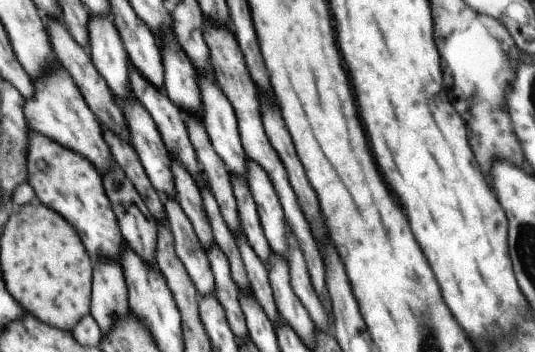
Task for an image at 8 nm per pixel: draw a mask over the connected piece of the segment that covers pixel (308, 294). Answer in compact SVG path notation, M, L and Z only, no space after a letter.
M287 223L286 229L287 243L290 244L290 254L285 258L287 259L289 267L290 287L292 288L293 294L300 300L304 309L308 312L316 329L330 334L331 329L327 322L327 313L324 311L324 308L312 287L302 250L299 246L299 241L292 233L292 230L288 229Z

